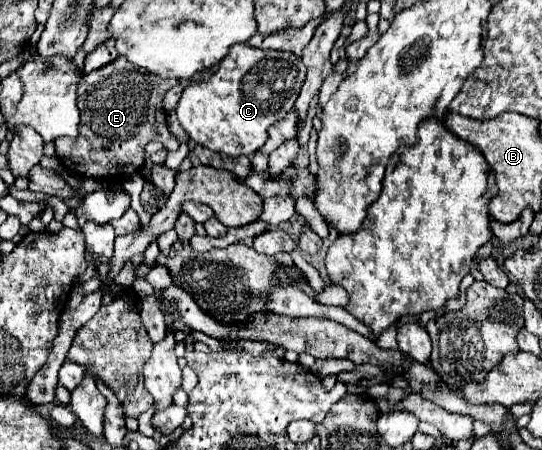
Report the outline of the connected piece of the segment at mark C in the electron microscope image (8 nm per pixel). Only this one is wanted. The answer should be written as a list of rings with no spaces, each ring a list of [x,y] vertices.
[[[247,43],[233,45],[209,81],[187,85],[177,105],[177,119],[189,139],[229,157],[253,155],[267,141],[267,127],[293,107],[305,81],[301,57],[287,51],[263,51]]]

